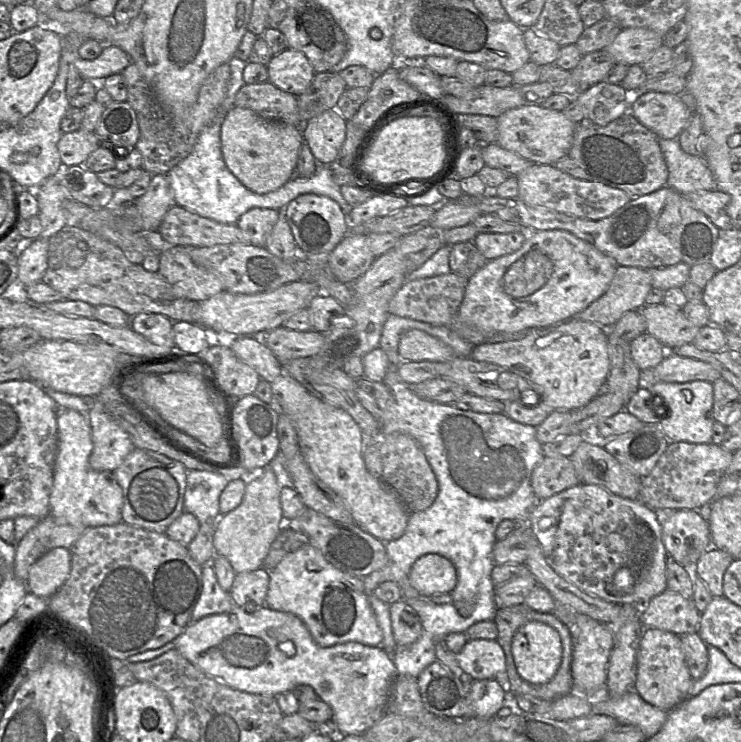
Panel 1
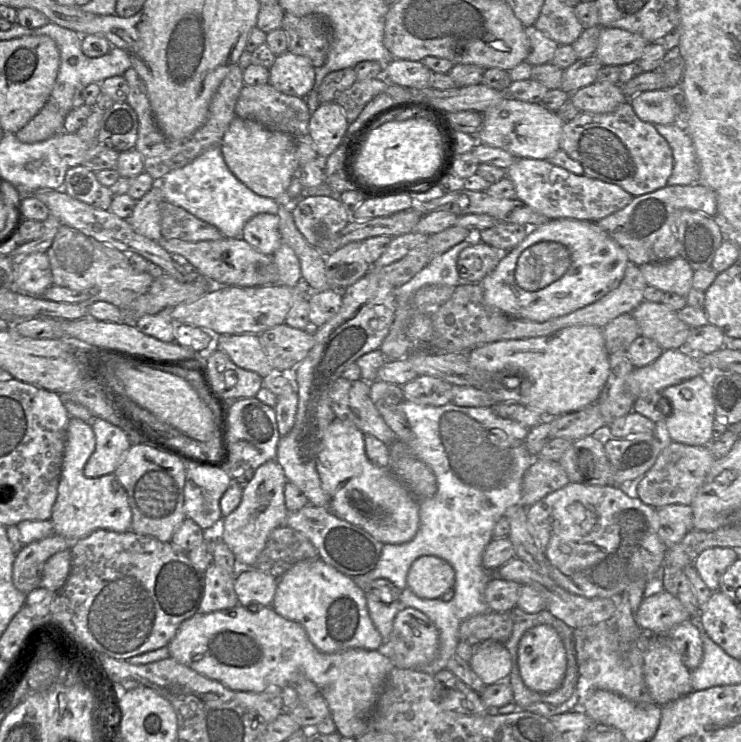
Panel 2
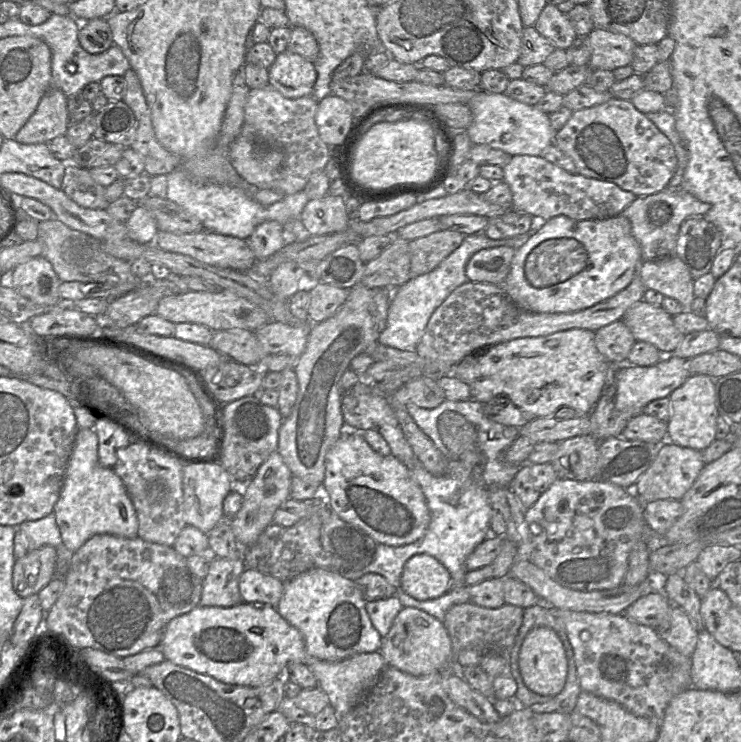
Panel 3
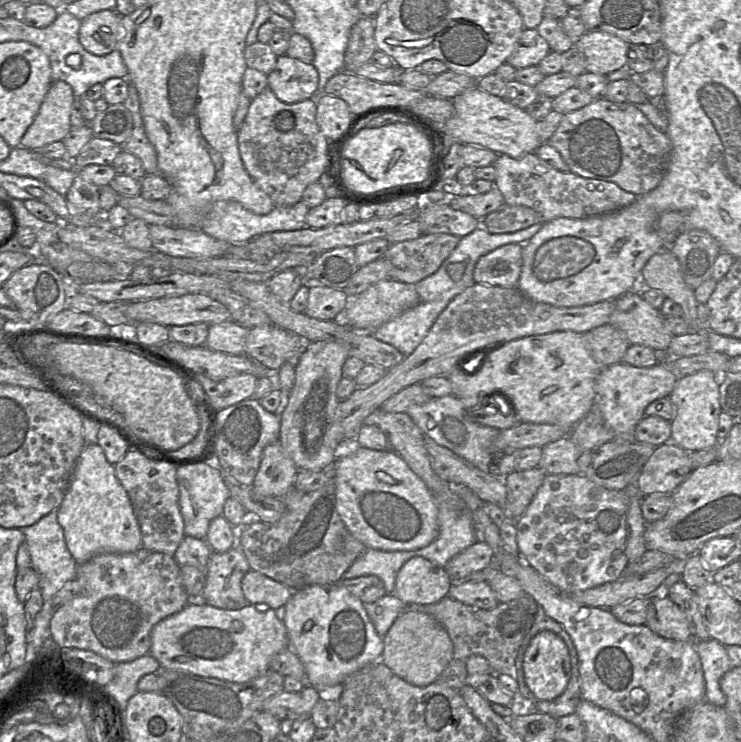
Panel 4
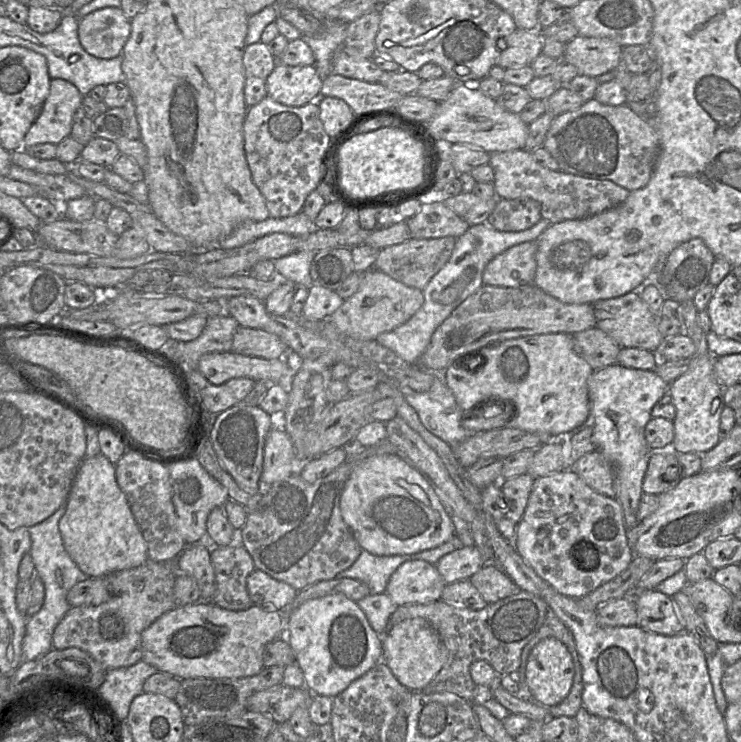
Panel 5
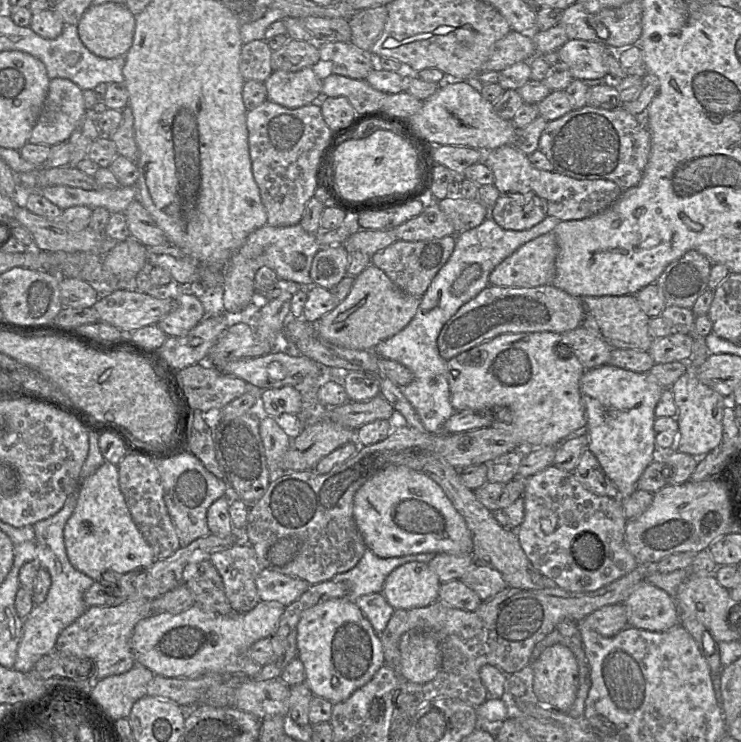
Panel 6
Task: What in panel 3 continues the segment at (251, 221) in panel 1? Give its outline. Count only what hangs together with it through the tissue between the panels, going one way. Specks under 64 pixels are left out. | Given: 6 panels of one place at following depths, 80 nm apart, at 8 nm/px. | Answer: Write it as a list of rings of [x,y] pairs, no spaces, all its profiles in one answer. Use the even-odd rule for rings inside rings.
[[[265,221],[258,225],[246,240],[257,260],[263,260],[287,243],[287,234],[283,225],[277,221]]]

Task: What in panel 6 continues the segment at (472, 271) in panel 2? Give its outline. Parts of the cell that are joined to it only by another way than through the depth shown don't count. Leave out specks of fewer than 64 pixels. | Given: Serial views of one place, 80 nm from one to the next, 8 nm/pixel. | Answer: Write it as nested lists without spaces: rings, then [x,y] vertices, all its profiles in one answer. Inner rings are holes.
[[[553,231],[543,234],[515,250],[489,275],[493,286],[534,288],[551,285],[555,277],[558,246]]]

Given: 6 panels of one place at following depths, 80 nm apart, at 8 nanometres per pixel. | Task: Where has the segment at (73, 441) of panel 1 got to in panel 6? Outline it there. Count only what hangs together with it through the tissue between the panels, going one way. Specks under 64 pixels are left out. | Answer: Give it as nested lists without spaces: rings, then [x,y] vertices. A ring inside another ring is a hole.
[[[105,461],[92,475],[81,481],[75,509],[67,520],[64,530],[64,545],[70,563],[94,581],[99,581],[108,571],[127,573],[140,567],[150,566],[154,561],[153,551],[137,529],[118,482],[118,467]]]

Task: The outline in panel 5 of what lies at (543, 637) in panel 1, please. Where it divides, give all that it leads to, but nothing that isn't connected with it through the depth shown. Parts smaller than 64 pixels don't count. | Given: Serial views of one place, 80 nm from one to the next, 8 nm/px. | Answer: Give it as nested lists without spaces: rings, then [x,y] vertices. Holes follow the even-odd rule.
[[[553,637],[542,639],[530,652],[525,669],[525,680],[532,701],[546,708],[559,704],[568,695],[573,676],[572,656],[567,647],[558,639]]]

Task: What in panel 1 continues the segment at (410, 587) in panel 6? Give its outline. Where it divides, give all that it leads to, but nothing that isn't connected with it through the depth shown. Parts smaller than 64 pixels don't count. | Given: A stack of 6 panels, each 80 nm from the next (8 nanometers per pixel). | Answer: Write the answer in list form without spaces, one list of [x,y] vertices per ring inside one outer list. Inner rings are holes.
[[[429,553],[419,557],[409,573],[409,583],[420,595],[451,593],[457,585],[457,570],[446,557]]]

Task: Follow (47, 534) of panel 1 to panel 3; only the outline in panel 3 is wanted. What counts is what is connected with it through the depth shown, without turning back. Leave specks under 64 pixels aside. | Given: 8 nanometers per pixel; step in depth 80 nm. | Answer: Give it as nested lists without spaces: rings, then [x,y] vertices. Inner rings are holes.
[[[43,546],[16,559],[13,566],[14,591],[23,599],[37,594],[56,576],[57,550]]]

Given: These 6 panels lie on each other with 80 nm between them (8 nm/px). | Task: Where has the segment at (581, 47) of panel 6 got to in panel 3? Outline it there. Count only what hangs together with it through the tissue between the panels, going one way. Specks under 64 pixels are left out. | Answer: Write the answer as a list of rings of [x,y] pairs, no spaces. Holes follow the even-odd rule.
[[[594,28],[587,36],[591,69],[613,71],[631,64],[637,44],[630,37],[601,28]]]

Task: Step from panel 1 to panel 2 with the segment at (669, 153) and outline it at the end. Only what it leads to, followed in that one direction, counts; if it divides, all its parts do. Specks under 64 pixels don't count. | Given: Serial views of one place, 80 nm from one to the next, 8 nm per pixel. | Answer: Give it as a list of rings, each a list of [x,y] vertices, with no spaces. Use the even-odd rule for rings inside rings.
[[[682,121],[673,124],[654,125],[659,134],[668,142],[673,153],[673,169],[668,186],[700,183],[700,171],[692,140]]]

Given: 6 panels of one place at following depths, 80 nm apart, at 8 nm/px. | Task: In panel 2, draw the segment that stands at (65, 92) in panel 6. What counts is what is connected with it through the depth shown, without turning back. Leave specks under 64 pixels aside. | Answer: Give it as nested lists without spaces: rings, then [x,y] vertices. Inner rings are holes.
[[[49,99],[43,108],[17,133],[18,140],[23,143],[36,143],[61,134],[66,114],[57,103]]]

